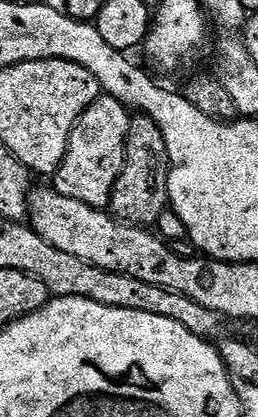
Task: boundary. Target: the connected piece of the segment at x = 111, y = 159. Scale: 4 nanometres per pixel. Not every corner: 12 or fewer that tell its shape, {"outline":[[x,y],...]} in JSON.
{"outline":[[104,93],[71,133],[53,190],[108,208],[130,108]]}

